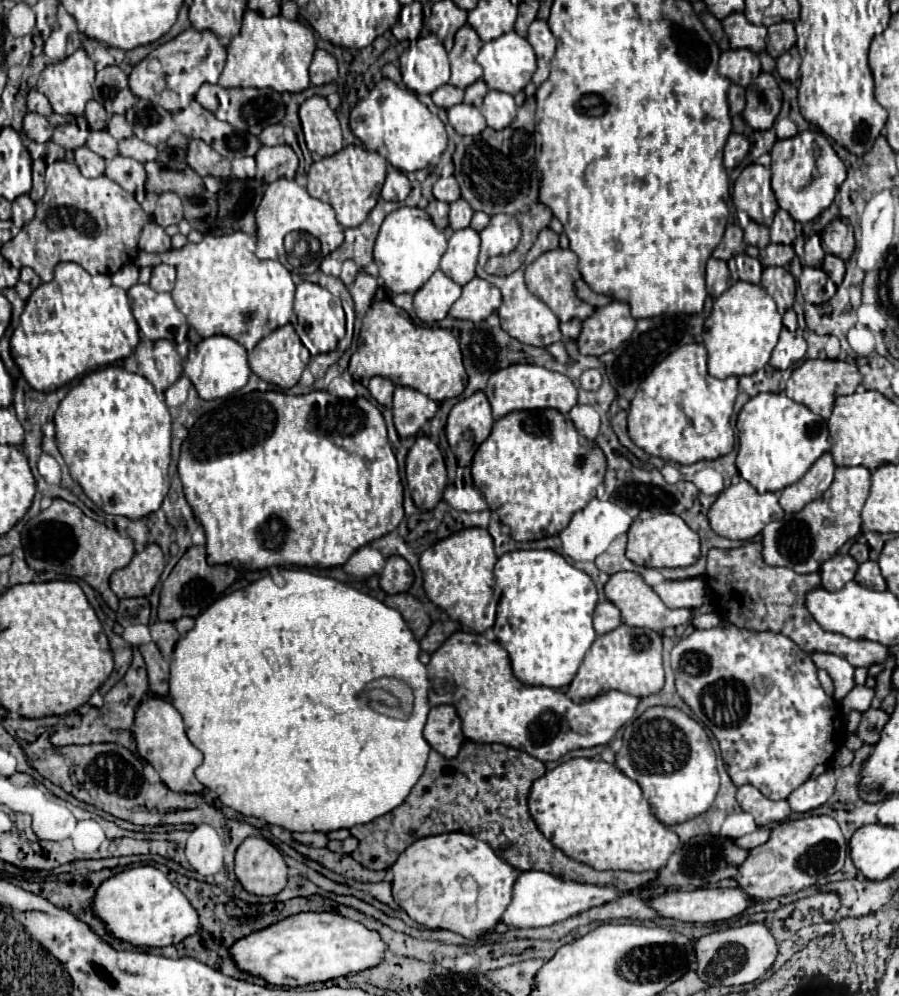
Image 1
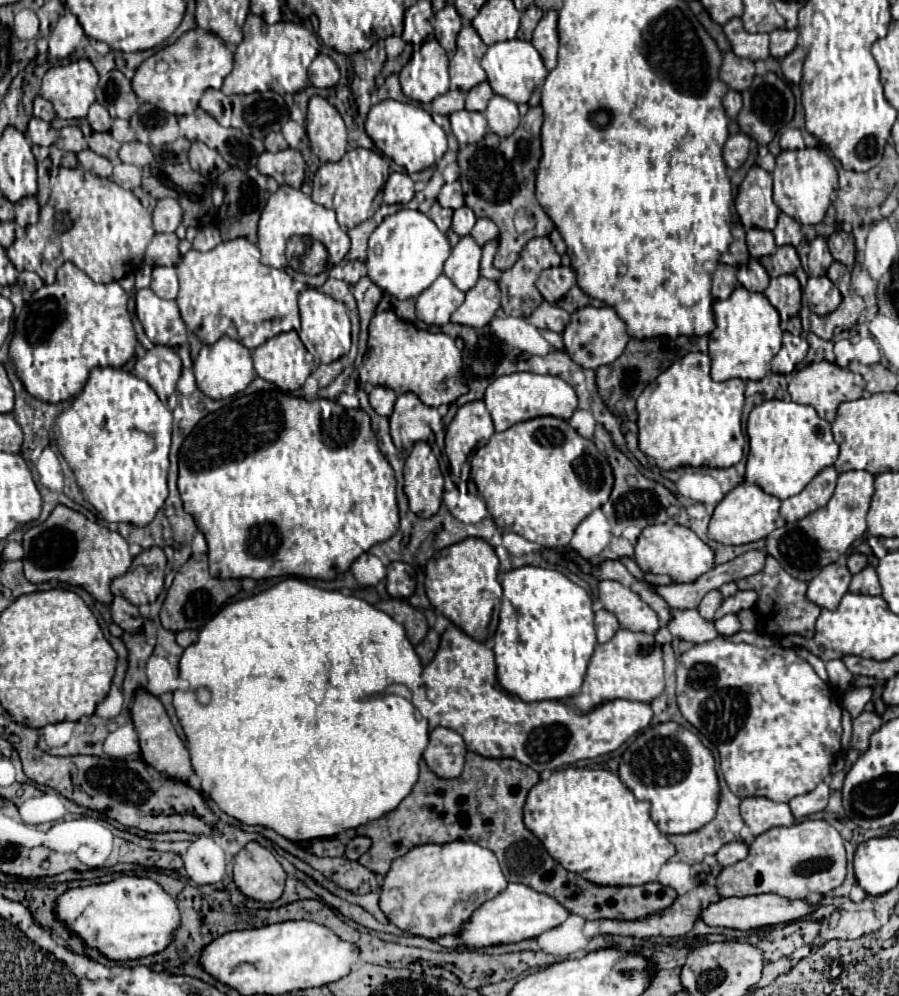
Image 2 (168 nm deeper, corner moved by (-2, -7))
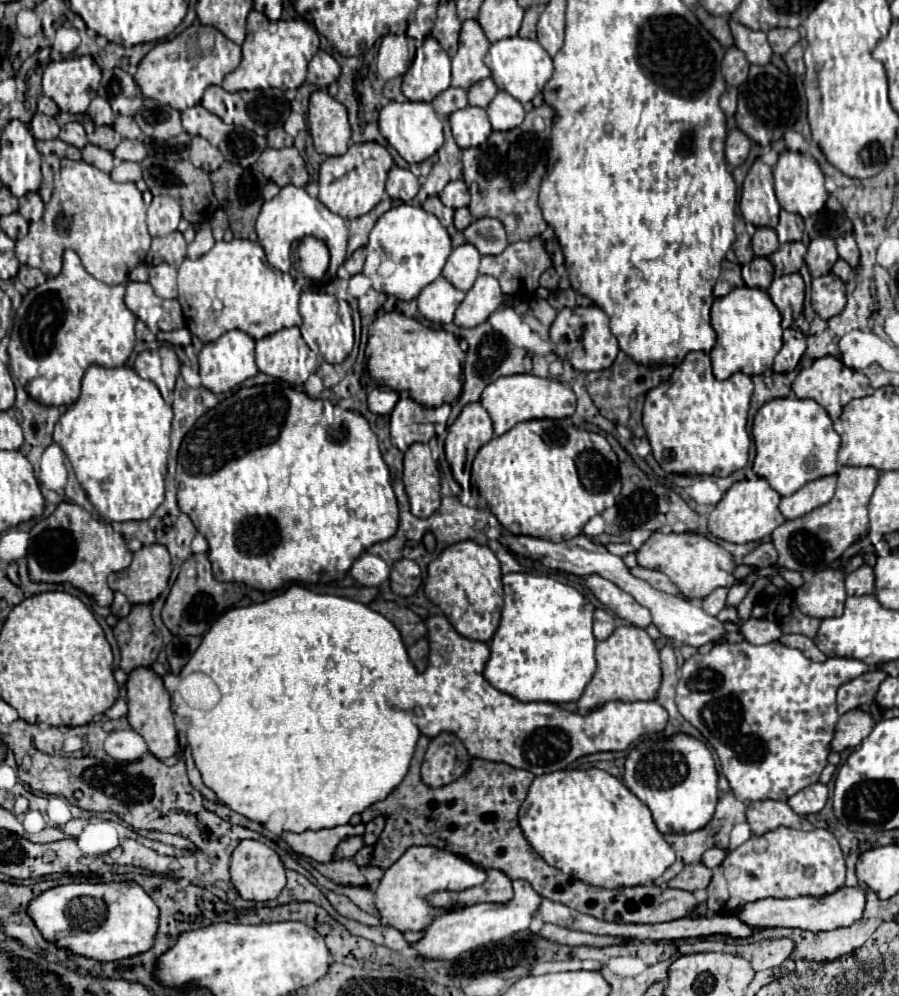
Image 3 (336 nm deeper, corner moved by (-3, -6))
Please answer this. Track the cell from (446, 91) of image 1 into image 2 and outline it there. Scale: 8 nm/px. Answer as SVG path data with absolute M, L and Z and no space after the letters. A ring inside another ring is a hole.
M449 90L443 96L437 96L431 106L433 106L433 112L449 116L449 114L453 114L453 112L457 112L457 110L461 110L465 106L465 92Z

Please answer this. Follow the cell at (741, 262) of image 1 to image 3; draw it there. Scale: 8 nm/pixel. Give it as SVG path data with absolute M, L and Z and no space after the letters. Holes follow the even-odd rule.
M754 257L748 265L742 266L742 279L747 287L768 289L772 281L774 267L766 257Z

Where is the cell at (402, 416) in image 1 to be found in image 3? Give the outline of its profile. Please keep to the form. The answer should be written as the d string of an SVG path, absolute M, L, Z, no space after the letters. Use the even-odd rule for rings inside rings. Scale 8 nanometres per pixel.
M400 399L390 417L392 441L400 451L406 451L412 443L428 443L436 433L434 423L428 417L428 409L414 399Z

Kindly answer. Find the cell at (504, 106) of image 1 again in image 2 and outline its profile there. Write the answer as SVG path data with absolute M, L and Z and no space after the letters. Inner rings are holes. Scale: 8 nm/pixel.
M493 96L483 114L489 122L489 130L501 138L513 134L513 130L519 126L519 120L521 120L517 104L503 96Z

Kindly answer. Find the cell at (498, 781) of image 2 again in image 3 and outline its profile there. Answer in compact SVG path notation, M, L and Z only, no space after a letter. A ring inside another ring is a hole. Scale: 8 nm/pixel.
M422 735L422 741L418 741L406 779L384 801L372 805L360 815L362 823L368 823L378 815L386 817L386 825L374 845L370 865L386 871L394 861L400 859L400 855L408 847L434 845L438 849L448 849L450 853L464 855L468 861L482 865L484 869L498 869L506 873L512 881L524 879L542 897L604 921L664 923L686 917L696 907L698 901L690 891L658 887L658 885L602 889L578 881L562 873L560 869L546 865L546 861L542 861L542 857L538 857L534 847L526 841L518 825L518 809L526 799L534 773L526 769L514 769L506 763L488 763L484 759L470 759L468 771L458 781L454 781L452 785L430 789L420 777L420 765L426 753L424 745L426 741L428 739Z

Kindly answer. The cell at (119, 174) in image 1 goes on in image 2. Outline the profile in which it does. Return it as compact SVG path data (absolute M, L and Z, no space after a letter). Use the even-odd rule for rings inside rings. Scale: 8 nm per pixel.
M117 164L113 168L113 174L111 174L111 180L117 182L121 188L127 188L127 190L133 190L137 186L141 186L141 168L139 166L133 166L133 164Z

